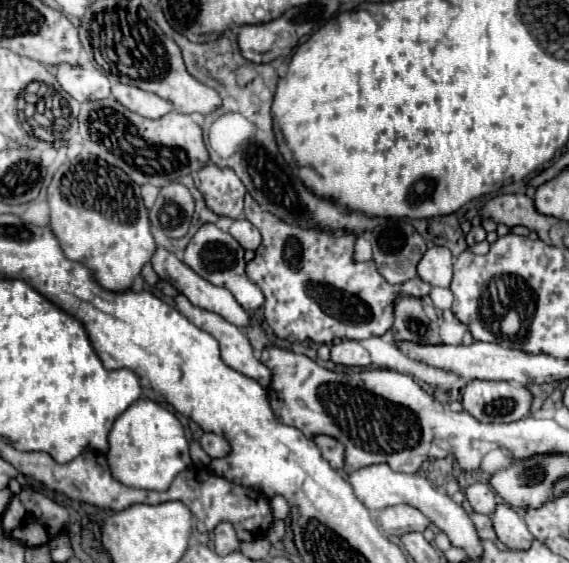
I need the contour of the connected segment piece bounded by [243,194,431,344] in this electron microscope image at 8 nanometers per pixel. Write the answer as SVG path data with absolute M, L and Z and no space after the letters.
M245 194L245 218L261 232L263 242L257 248L257 256L253 262L247 264L247 276L263 290L265 304L263 314L265 322L271 330L289 342L303 342L311 340L317 344L333 344L335 340L365 340L371 336L383 336L387 330L393 328L395 320L395 300L399 296L413 296L425 298L431 292L431 286L421 278L411 278L403 284L387 284L383 276L377 272L373 262L355 262L353 248L355 248L355 232L333 232L319 228L297 228L275 214L261 210L251 194Z

